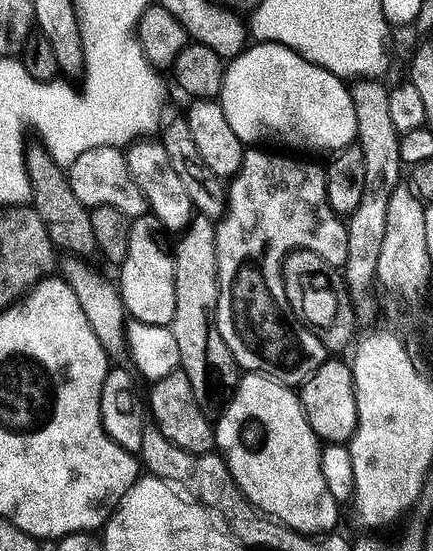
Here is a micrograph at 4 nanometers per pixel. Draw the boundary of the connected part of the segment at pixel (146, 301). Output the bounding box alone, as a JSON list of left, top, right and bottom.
[120,217,176,327]

